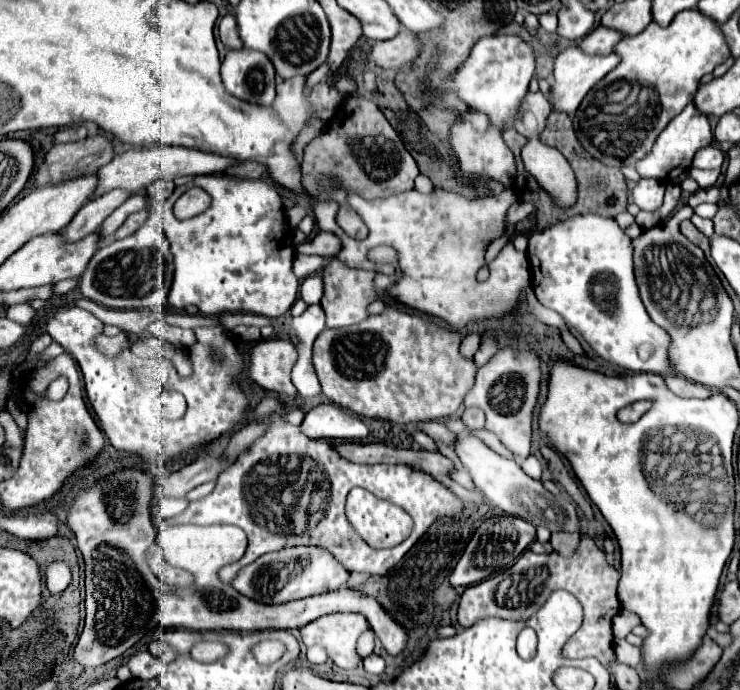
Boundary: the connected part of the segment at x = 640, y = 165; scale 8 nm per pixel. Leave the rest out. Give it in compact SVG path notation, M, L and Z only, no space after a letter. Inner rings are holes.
M690 103L658 135L652 151L644 159L640 159L636 163L636 171L640 173L640 177L654 177L654 179L662 179L662 181L678 181L692 167L694 155L700 149L708 147L710 143L712 143L712 127L710 127L710 121L708 121L708 117L704 113L700 113L696 109L694 103Z

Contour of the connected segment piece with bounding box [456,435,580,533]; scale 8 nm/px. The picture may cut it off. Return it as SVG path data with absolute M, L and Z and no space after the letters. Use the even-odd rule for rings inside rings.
M470 435L458 437L456 455L460 457L460 461L462 461L464 469L470 473L470 477L474 479L476 487L482 489L484 495L490 499L490 503L494 503L506 515L522 517L522 519L530 521L532 525L544 525L552 533L580 531L580 517L578 517L576 505L572 501L566 501L564 495L556 497L550 491L546 491L542 487L542 483L528 477L514 459L506 459L506 457L498 455L496 451L486 447L480 439L470 437Z

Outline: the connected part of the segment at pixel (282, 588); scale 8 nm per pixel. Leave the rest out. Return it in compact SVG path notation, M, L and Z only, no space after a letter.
M286 547L274 553L258 557L254 563L242 567L232 581L232 587L248 599L264 605L288 603L294 599L304 599L316 593L326 593L328 589L338 589L346 585L348 571L324 549L320 547Z

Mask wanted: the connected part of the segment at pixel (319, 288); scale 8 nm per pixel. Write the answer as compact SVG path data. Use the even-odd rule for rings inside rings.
M314 273L306 277L300 285L300 297L306 301L307 305L319 304L324 293L324 281L320 273Z

